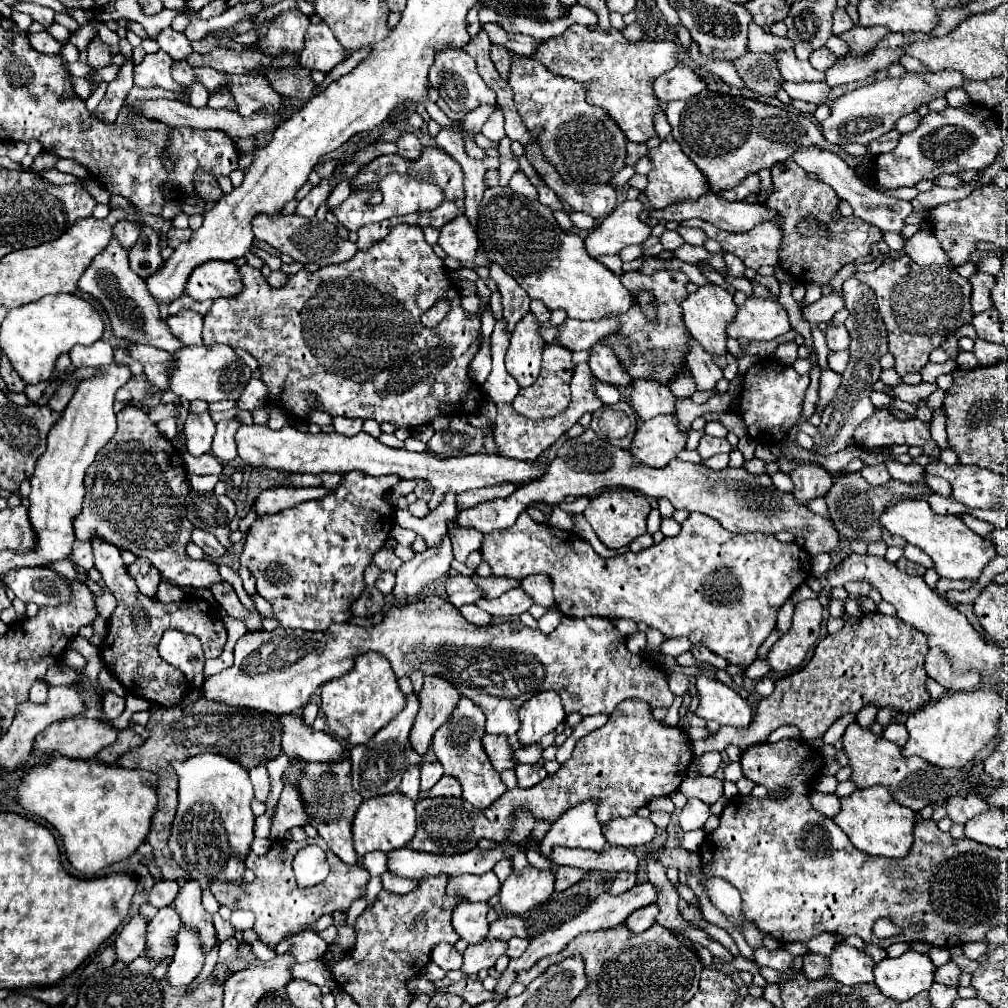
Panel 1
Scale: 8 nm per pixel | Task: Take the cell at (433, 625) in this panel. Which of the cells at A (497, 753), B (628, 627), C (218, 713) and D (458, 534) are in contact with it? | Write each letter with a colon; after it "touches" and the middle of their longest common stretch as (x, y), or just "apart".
A: touches (498, 733)
B: touches (617, 629)
C: touches (236, 707)
D: apart

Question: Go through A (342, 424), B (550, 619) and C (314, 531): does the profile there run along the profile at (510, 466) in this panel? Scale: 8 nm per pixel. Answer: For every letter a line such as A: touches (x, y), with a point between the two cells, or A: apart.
A: touches (348, 435)
B: apart
C: touches (372, 474)

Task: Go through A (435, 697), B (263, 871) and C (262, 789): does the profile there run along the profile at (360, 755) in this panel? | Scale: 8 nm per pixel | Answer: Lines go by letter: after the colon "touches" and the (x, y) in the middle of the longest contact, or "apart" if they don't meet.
A: touches (411, 729)
B: apart
C: apart

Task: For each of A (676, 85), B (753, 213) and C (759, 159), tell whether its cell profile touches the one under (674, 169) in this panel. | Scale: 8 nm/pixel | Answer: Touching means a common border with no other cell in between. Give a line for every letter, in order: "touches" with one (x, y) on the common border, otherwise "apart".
A: apart
B: touches (679, 201)
C: touches (691, 161)

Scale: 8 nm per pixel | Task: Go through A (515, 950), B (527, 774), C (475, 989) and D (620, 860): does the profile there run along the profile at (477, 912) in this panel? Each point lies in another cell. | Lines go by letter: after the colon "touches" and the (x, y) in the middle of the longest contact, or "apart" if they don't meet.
A: apart
B: apart
C: apart
D: apart

